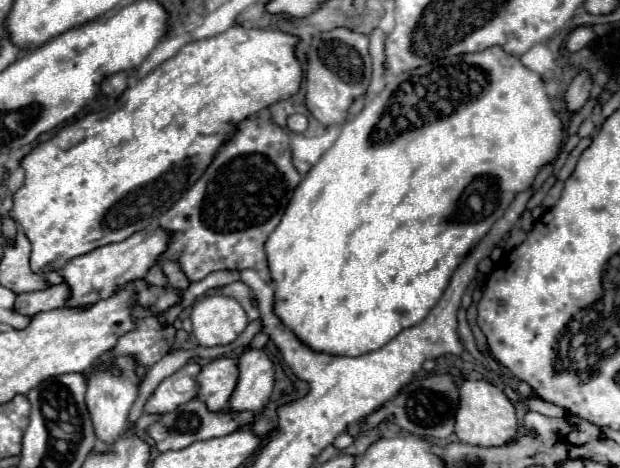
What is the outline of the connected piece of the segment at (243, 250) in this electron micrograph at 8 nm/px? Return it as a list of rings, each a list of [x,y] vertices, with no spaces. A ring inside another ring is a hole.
[[[250,117],[238,125],[238,133],[226,141],[216,155],[214,163],[206,169],[206,173],[182,195],[180,201],[174,203],[170,211],[160,217],[160,227],[172,231],[172,241],[168,251],[160,259],[174,259],[182,265],[182,271],[190,281],[200,281],[212,271],[222,269],[256,269],[268,271],[264,243],[268,235],[280,223],[284,209],[300,183],[300,173],[292,165],[290,151],[290,135],[284,133],[278,125],[266,123],[260,117]]]

